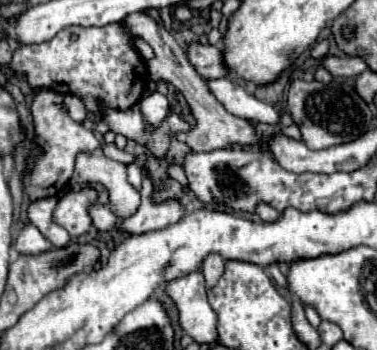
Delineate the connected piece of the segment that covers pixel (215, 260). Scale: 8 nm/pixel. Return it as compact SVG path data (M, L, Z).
M216 253L208 255L202 263L202 273L206 277L206 285L214 287L218 283L218 279L222 277L222 273L224 273L224 259Z

